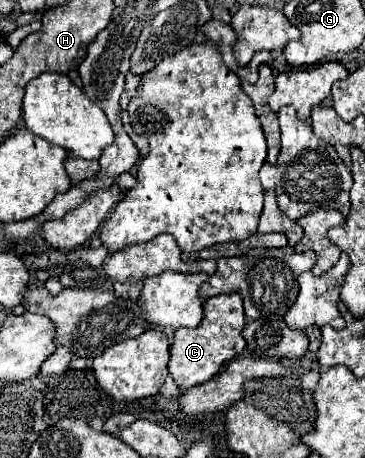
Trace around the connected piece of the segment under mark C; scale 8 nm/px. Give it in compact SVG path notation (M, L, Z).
M239 293L215 295L205 301L205 317L195 329L177 329L175 341L171 345L171 359L169 359L169 373L173 375L175 383L187 391L203 381L213 379L231 359L235 359L247 345L243 337L245 327L245 313L243 301Z

